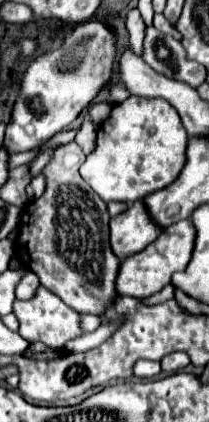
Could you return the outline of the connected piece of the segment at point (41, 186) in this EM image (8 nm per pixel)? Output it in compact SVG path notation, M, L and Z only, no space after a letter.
M42 173L37 175L35 178L31 180L26 188L26 192L30 200L35 200L39 198L46 187L45 177Z

